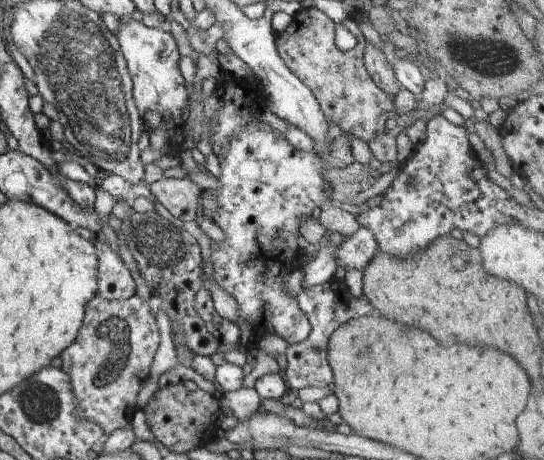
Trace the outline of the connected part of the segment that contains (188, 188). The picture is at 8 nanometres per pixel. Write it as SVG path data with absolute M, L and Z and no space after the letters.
M189 177L161 178L149 184L149 191L174 217L184 222L196 219L198 198L202 191Z

